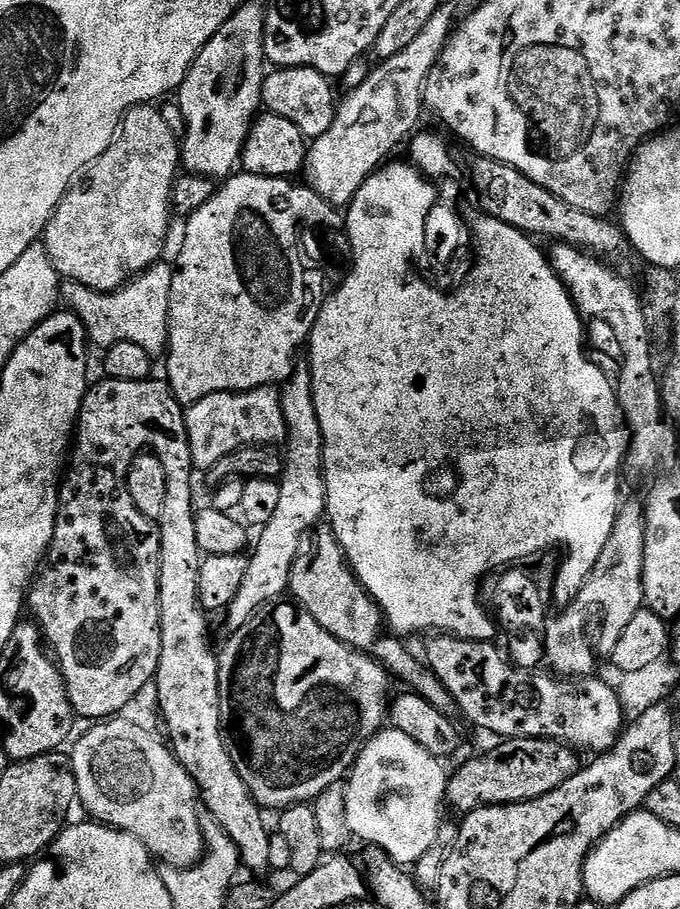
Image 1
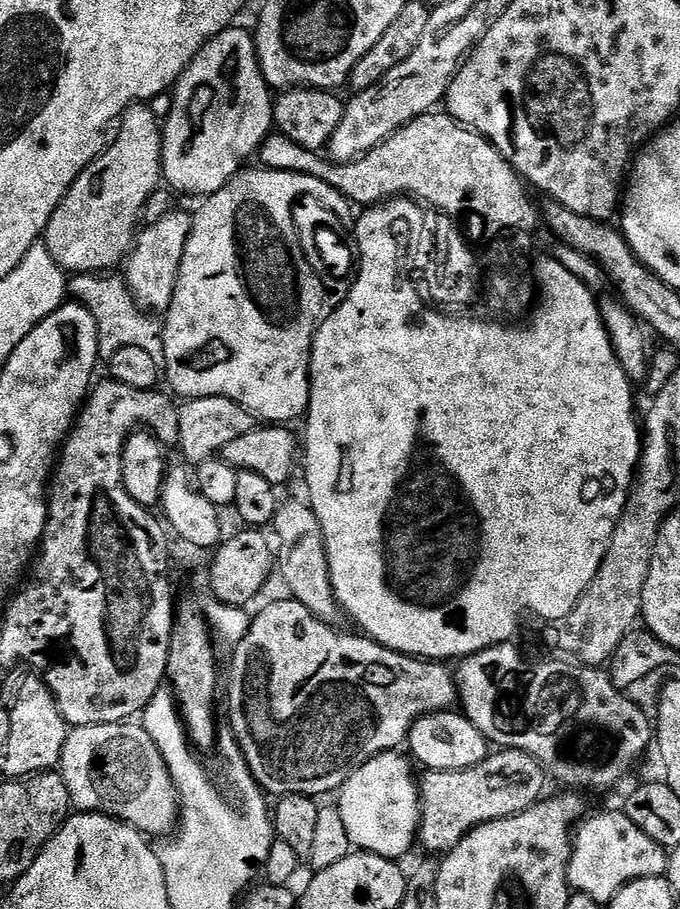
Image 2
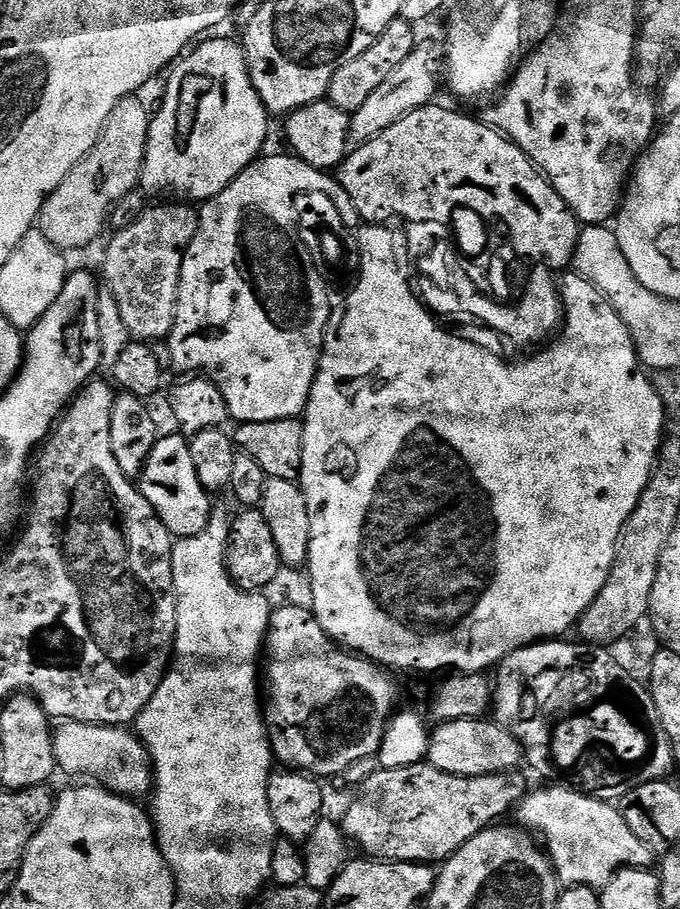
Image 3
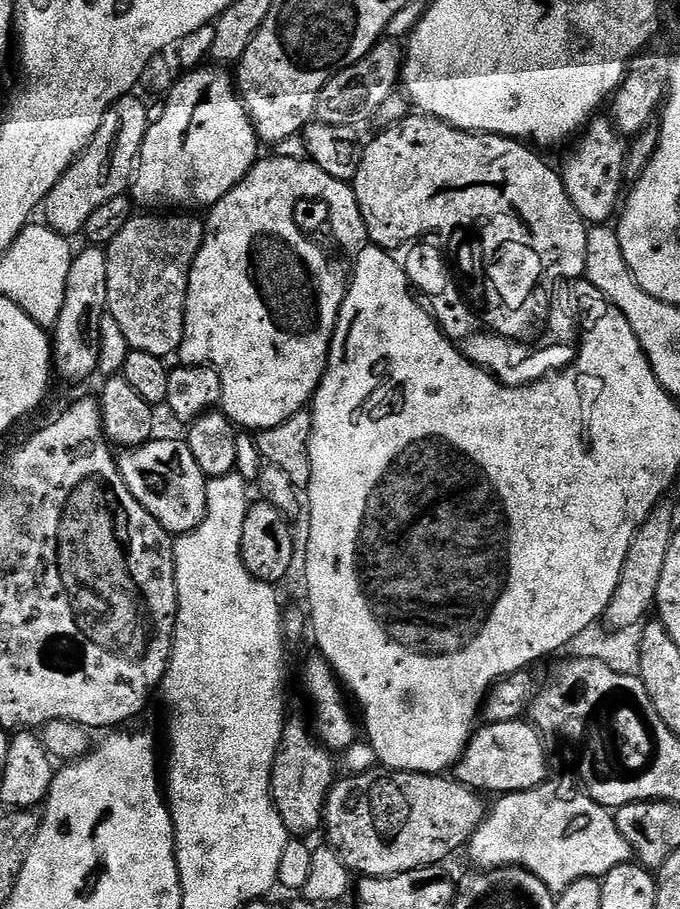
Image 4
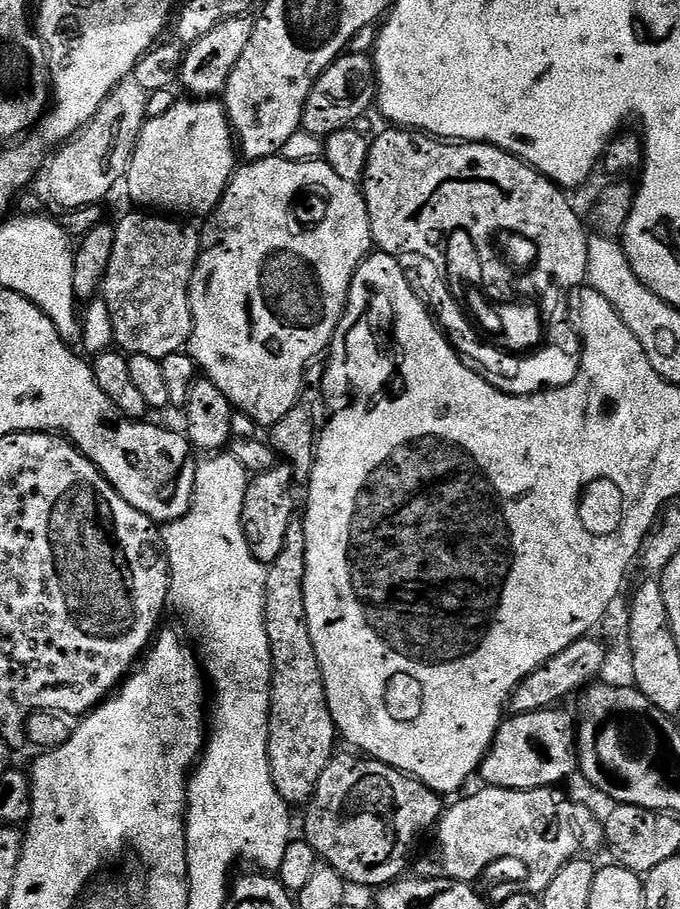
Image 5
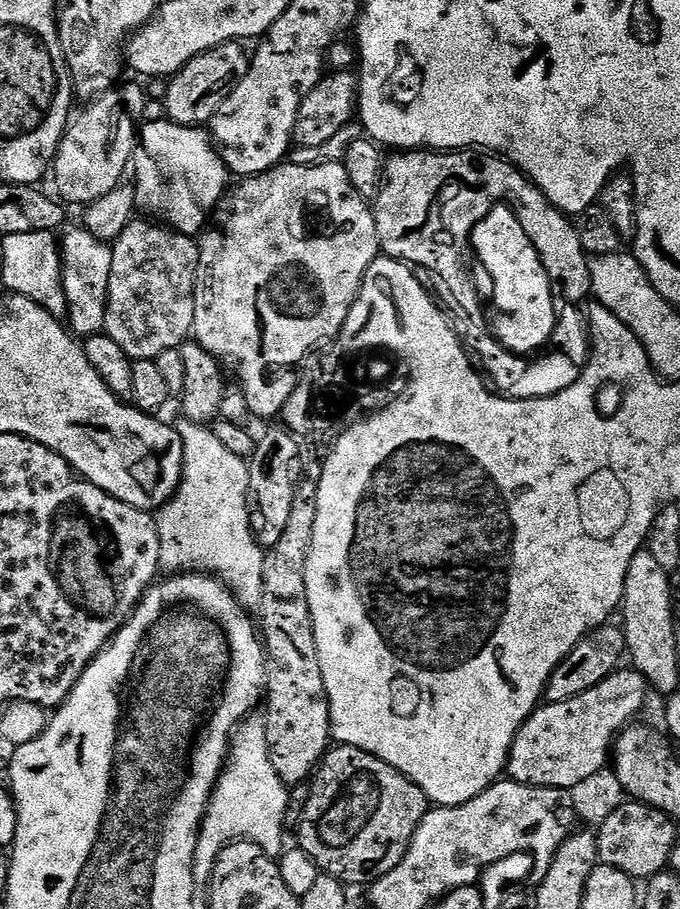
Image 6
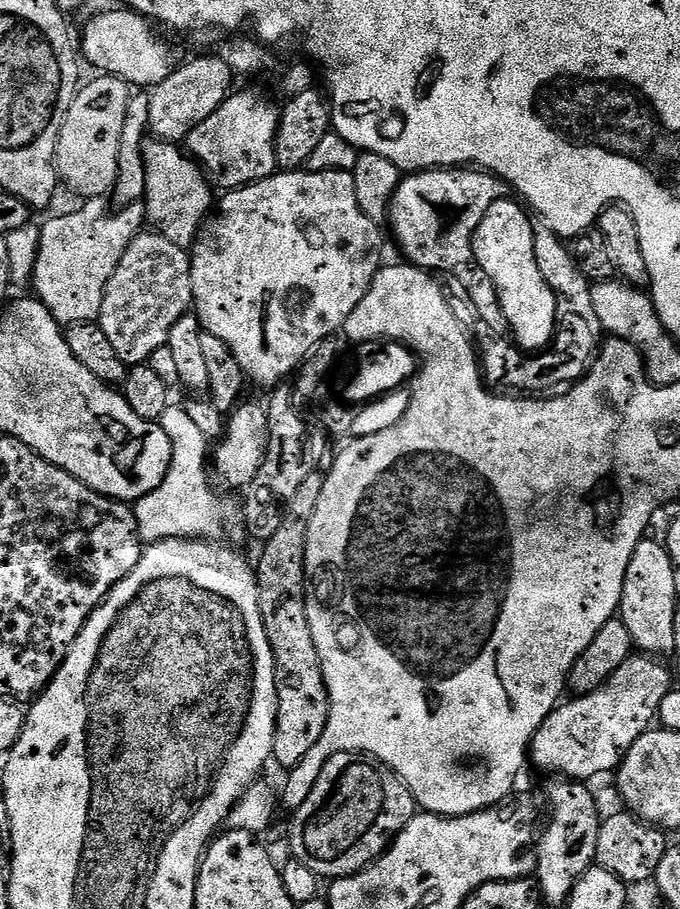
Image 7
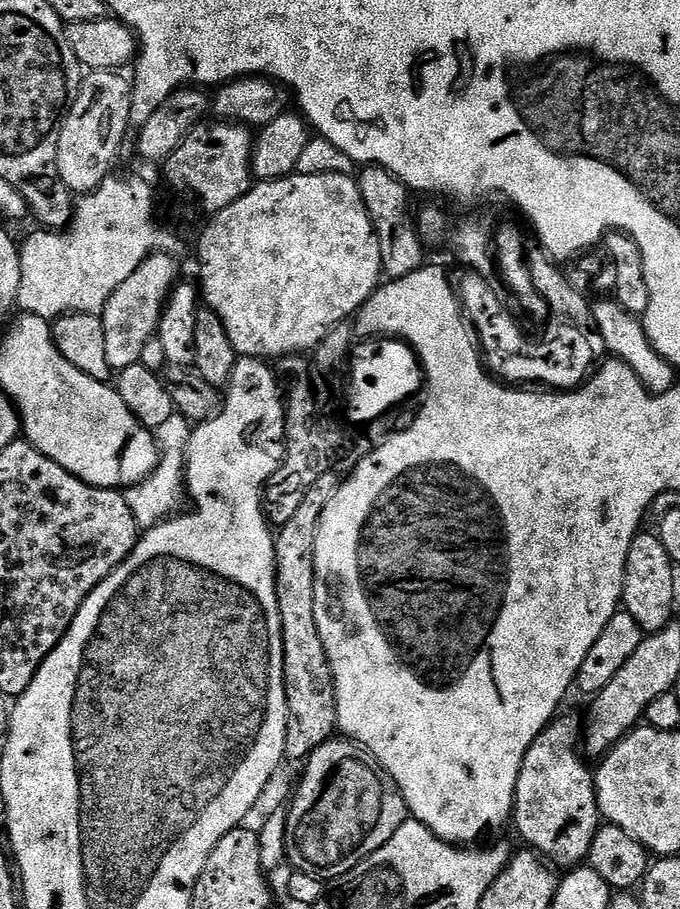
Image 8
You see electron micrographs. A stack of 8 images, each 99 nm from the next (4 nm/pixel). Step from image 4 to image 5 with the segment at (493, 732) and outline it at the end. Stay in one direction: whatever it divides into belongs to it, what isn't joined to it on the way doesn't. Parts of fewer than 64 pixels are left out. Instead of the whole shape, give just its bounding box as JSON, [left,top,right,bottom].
[480,710,578,790]

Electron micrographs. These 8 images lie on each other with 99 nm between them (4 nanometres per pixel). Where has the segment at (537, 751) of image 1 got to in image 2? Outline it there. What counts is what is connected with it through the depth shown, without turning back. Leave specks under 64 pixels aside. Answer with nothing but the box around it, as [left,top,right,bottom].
[418,748,546,854]

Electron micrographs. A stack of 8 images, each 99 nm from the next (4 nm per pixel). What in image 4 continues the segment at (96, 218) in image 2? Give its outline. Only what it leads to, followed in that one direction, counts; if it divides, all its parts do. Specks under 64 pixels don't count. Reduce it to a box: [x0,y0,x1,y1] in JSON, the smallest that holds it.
[43,94,150,238]

